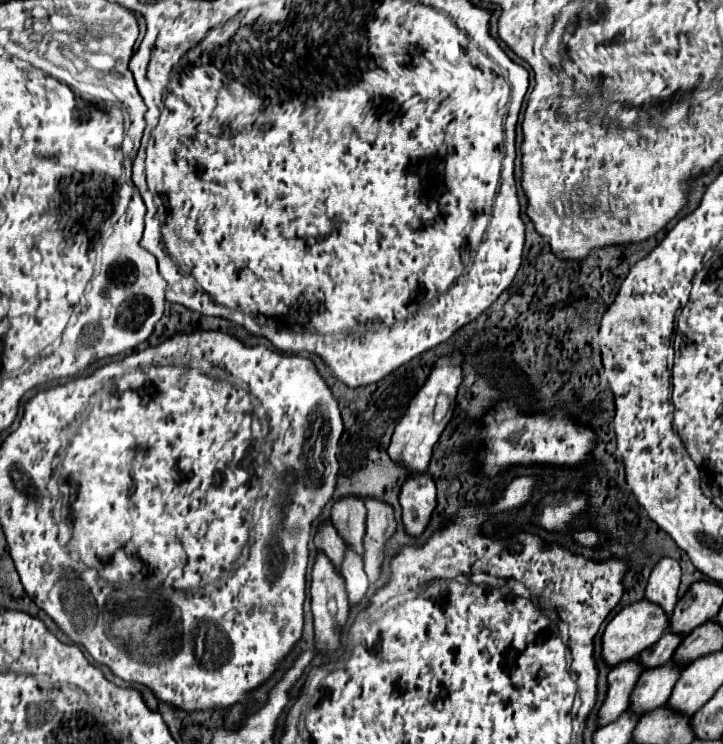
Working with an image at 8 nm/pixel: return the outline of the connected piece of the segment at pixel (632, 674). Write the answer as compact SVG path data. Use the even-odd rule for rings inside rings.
M632 659L608 673L608 693L602 707L598 709L598 727L614 723L624 713L624 709L628 707L628 695L632 693L634 681L640 677L642 671L644 669L640 667L640 663Z

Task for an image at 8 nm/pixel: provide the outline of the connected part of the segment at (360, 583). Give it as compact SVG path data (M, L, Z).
M346 549L346 559L344 559L344 565L342 565L342 577L346 581L346 593L348 593L350 605L362 603L370 583L368 583L368 577L364 573L360 555L352 553L350 549Z

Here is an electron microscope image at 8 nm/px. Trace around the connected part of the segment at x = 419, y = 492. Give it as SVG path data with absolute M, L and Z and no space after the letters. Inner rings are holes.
M428 473L420 477L408 477L400 493L402 523L410 537L420 537L436 509L436 485Z

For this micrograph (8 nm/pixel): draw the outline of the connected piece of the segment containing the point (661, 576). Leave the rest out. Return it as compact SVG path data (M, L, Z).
M664 557L652 571L644 599L656 603L670 615L678 603L678 585L680 585L680 565L676 559Z

